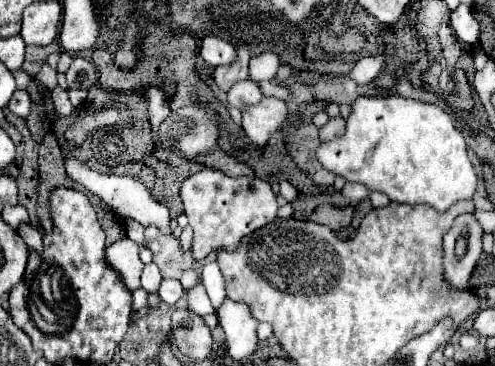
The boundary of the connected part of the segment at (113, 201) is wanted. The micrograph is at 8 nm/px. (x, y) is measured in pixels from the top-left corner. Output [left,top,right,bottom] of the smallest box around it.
[66,156,172,236]

